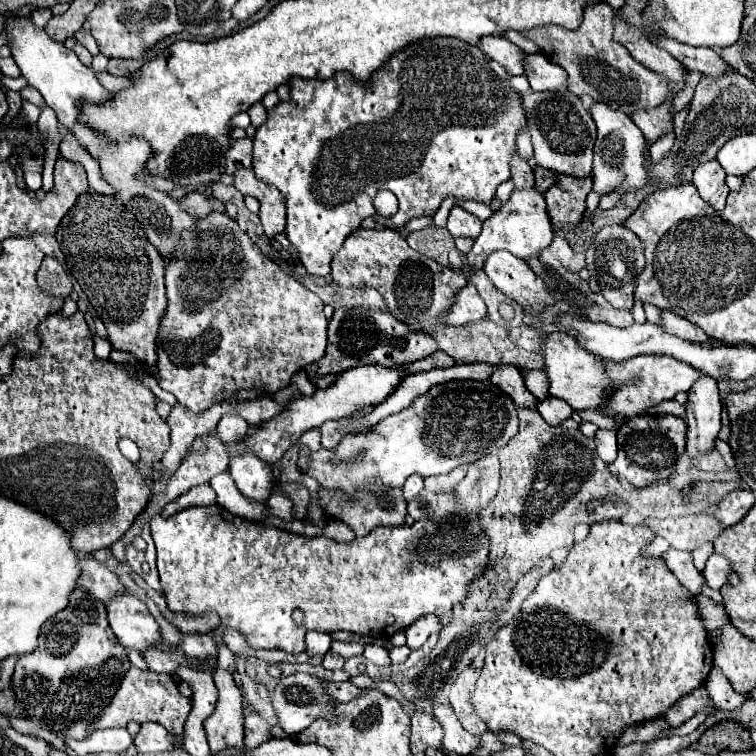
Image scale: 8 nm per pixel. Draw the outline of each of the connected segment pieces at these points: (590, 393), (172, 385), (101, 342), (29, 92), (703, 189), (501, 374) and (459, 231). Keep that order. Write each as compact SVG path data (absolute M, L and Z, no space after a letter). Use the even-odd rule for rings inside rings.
M554 332L554 334L546 336L542 354L546 358L546 370L548 370L548 378L550 378L550 396L566 400L574 410L598 408L620 388L620 382L616 382L608 376L606 360L584 350L568 334Z
M222 212L198 218L192 230L180 234L180 248L166 260L166 298L168 306L156 338L158 386L172 392L194 414L244 388L268 394L288 388L292 376L316 362L326 350L328 320L320 298L264 256L236 220ZM188 298L196 310L188 306Z
M94 336L94 352L96 352L98 358L108 360L108 358L110 358L110 352L112 352L112 344L110 344L106 338Z
M32 86L22 88L22 90L20 90L20 96L22 96L24 100L28 100L28 102L36 104L36 106L44 106L44 98L42 98L42 96L40 96L40 92L38 92L36 88L32 88Z
M710 160L694 170L694 184L696 184L700 196L714 210L724 208L724 202L726 202L730 188L726 186L726 172L716 160Z
M500 364L498 370L492 374L490 382L496 384L496 386L500 386L500 388L516 402L516 406L536 410L538 400L536 400L536 396L526 388L524 378L522 378L522 374L518 372L516 366L502 366L502 364Z
M454 206L450 210L446 228L448 228L448 232L454 238L458 238L458 236L462 236L462 238L476 238L480 234L480 230L482 230L482 220L476 218L474 214L466 212L464 208Z

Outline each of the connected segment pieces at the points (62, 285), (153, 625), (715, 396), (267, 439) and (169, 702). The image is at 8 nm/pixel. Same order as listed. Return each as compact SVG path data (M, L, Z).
M44 258L44 264L38 270L38 286L52 296L68 298L72 292L72 282L66 270L54 258Z
M122 594L106 604L108 622L118 642L124 648L138 650L140 654L148 648L154 648L160 636L160 626L154 616L148 612L146 604L134 598L132 594Z
M702 374L700 380L688 392L688 404L684 420L688 424L686 450L690 456L708 454L716 448L720 432L722 402L718 384L714 378Z
M358 366L358 368L350 368L342 374L338 374L336 382L332 386L328 386L326 390L316 390L312 396L300 394L298 398L294 398L288 404L288 410L284 410L284 414L280 414L280 418L272 418L272 422L264 422L264 426L260 426L258 432L256 432L258 436L252 434L246 440L228 446L228 452L230 454L254 452L260 460L264 460L268 464L276 464L284 456L284 452L290 450L306 430L318 428L326 420L338 420L338 418L354 414L360 408L384 402L396 390L396 386L400 384L402 378L404 378L402 366L392 366L392 368Z
M130 668L126 676L122 678L122 684L118 686L116 694L110 698L108 706L92 720L92 726L88 726L88 734L100 728L124 728L130 720L136 722L158 722L162 724L170 734L180 736L184 730L184 722L190 712L188 698L180 696L176 690L176 682L170 674L156 674L156 672L144 672L138 668Z

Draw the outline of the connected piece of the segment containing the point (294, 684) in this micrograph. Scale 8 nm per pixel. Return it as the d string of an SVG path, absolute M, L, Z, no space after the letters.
M294 674L294 676L286 676L282 678L276 688L272 690L272 706L274 712L278 716L278 726L290 736L296 734L300 730L304 730L306 726L310 726L316 718L326 718L330 722L336 722L336 718L332 718L332 708L328 706L332 702L332 698L328 698L322 692L322 682L316 676L310 674Z

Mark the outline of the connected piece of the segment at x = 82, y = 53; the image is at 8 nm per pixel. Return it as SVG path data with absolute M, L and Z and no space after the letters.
M66 38L64 44L66 44L70 50L76 52L76 56L80 58L80 62L82 62L84 66L90 66L90 62L92 62L92 54L90 54L90 52L80 44L80 42L76 42L74 38Z

